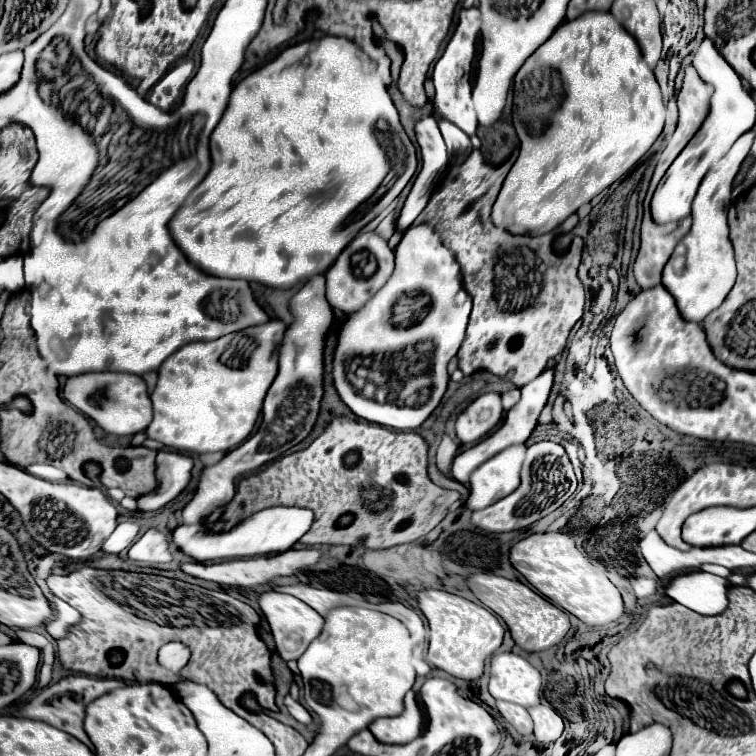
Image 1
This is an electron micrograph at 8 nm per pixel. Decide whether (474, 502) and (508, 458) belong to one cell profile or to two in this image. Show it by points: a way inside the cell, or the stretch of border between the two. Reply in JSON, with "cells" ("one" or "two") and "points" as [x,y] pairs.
{"cells":"one","points":[[496,482]]}

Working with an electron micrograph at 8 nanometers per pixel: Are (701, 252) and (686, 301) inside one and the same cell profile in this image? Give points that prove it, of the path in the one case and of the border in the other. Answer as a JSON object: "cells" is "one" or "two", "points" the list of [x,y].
{"cells":"one","points":[[695,276]]}

